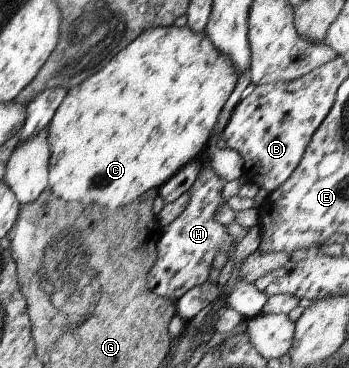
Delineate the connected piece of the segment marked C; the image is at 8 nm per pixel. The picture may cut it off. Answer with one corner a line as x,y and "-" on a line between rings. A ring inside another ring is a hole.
172,25
144,30
131,44
122,48
114,57
109,58
104,67
95,70
95,74
68,90
67,96
65,96
49,123
52,151
48,168
47,189
52,190
52,193
55,193
59,198
72,203
83,201
86,205
103,204
103,206
117,209
137,200
145,191
160,188
178,170
181,170
188,162
199,159
205,152
206,146
212,138
213,127
219,120
219,114
221,114
225,102
229,100
231,92
235,90
237,80
238,76
233,61
215,48
206,30
198,33
191,30
187,25
183,27

